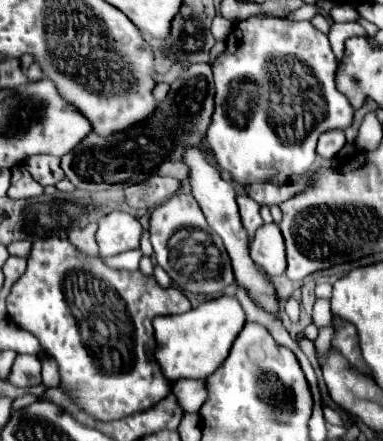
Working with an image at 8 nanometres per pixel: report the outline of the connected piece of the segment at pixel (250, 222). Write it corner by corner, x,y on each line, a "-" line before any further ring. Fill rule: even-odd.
238,196
236,202
238,202
238,208
240,208
244,228
248,230
250,236
254,236
256,228
262,224
262,220
260,220
260,204
254,202
250,196

